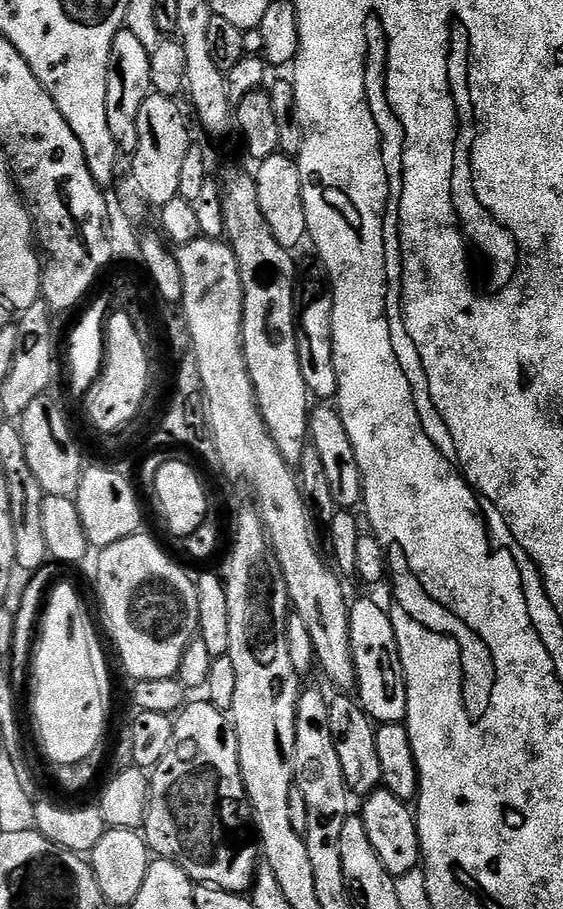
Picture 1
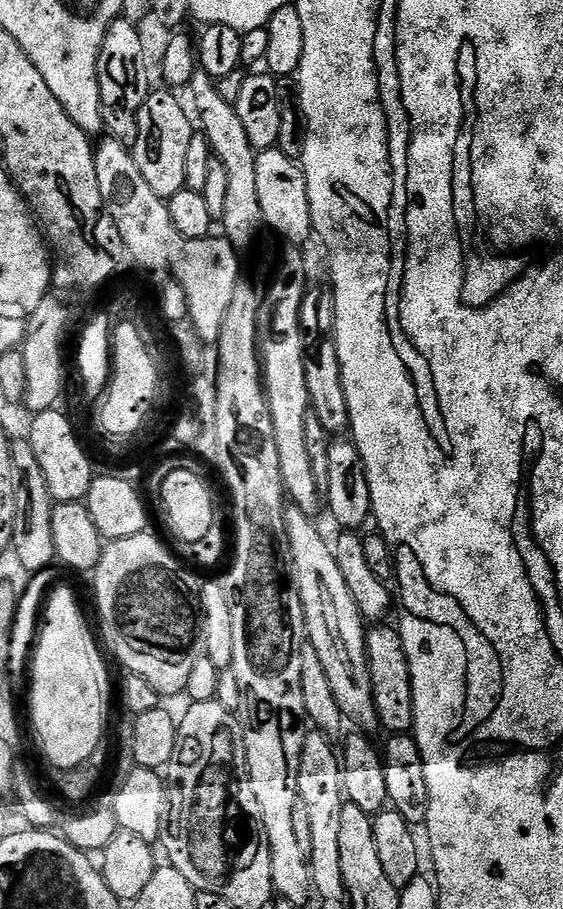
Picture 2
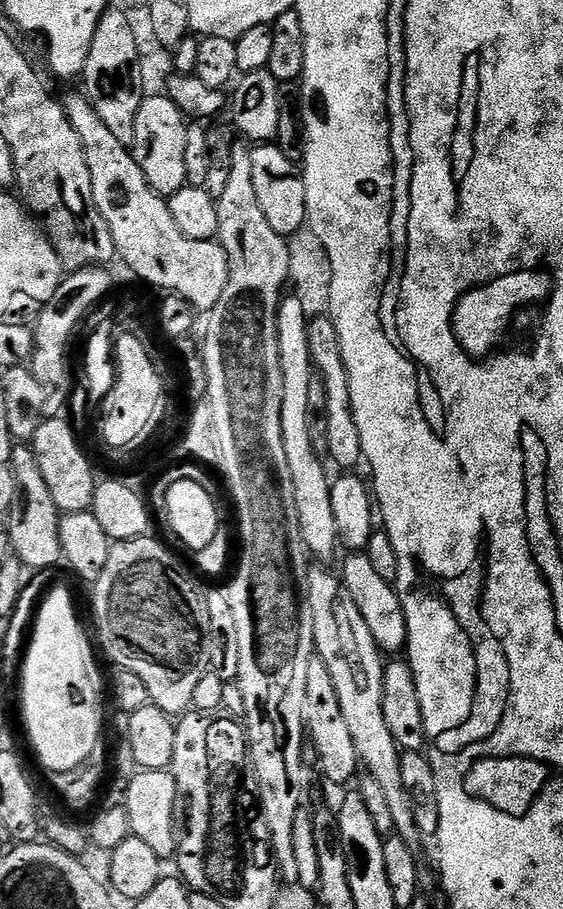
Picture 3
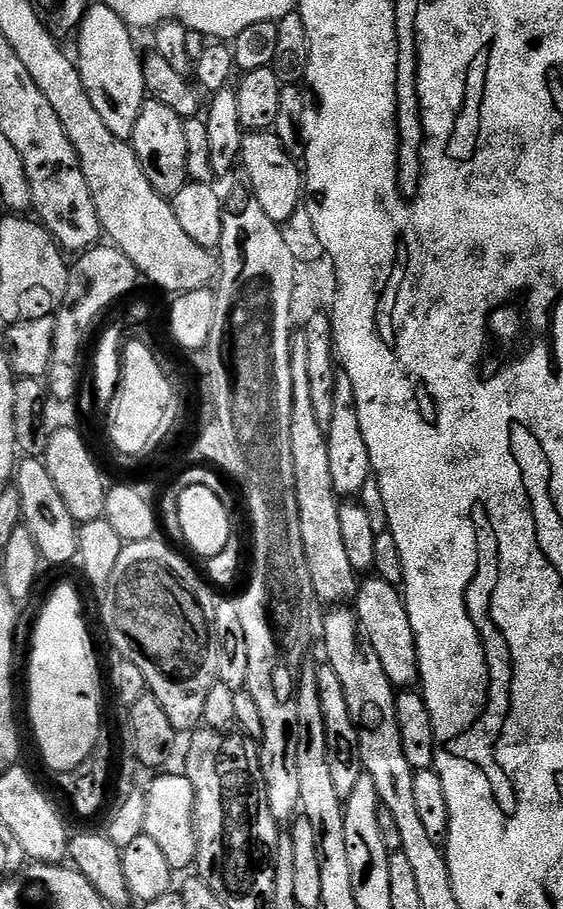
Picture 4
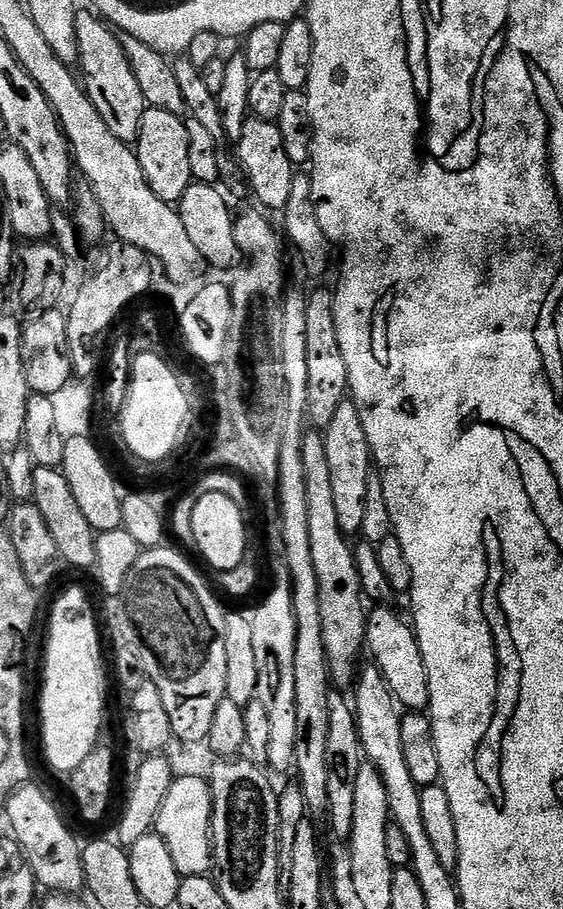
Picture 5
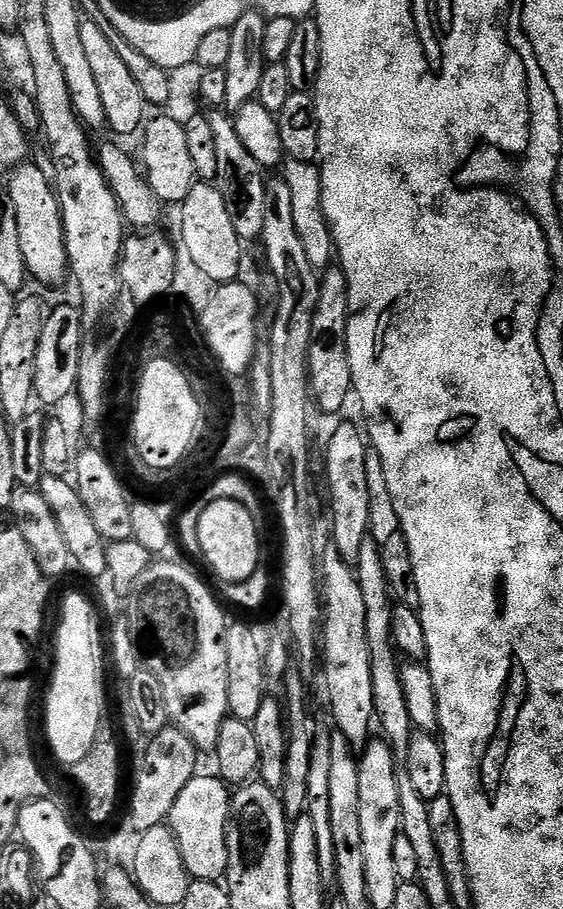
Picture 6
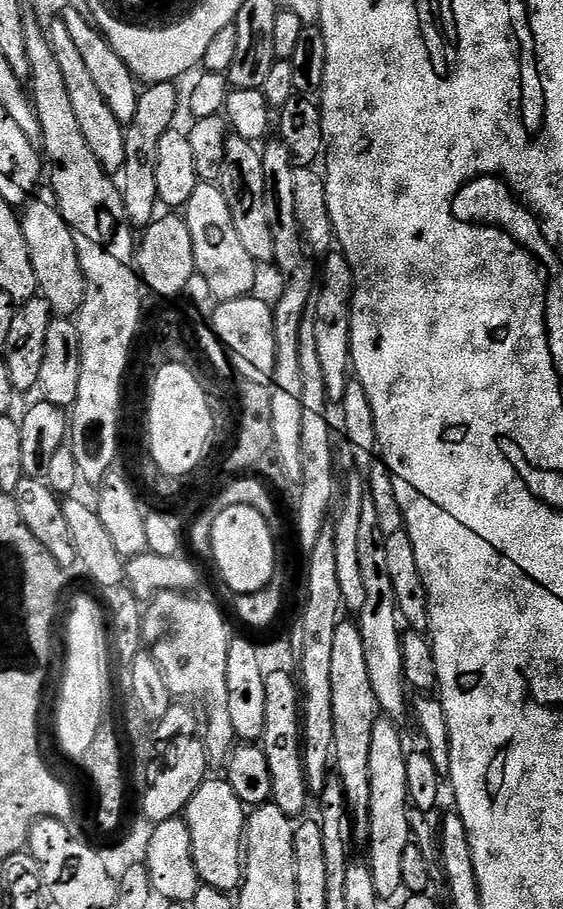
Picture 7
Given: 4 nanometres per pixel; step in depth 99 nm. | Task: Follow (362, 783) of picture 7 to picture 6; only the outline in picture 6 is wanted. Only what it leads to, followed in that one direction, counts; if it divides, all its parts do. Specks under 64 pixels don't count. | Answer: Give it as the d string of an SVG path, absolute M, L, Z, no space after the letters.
M331 546L318 560L318 572L322 577L322 676L324 672L324 692L328 695L328 704L332 707L332 720L335 731L341 732L346 742L352 744L353 749L362 750L367 746L374 730L374 689L371 677L370 648L366 638L366 607L362 600L362 592L356 581L353 565L346 563L338 554L338 550Z

